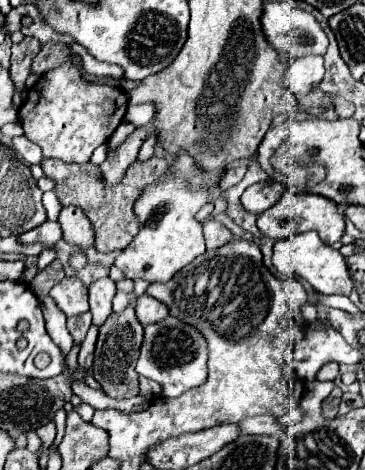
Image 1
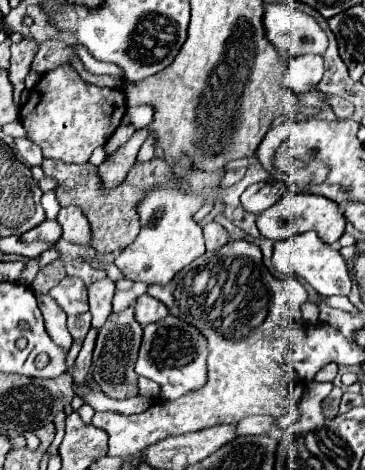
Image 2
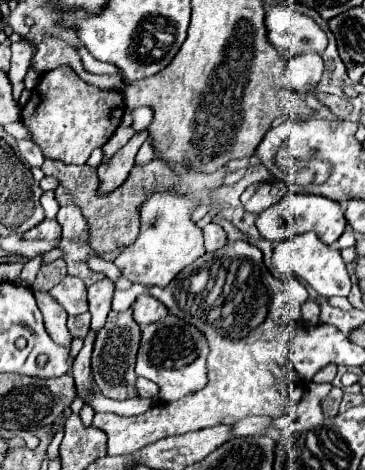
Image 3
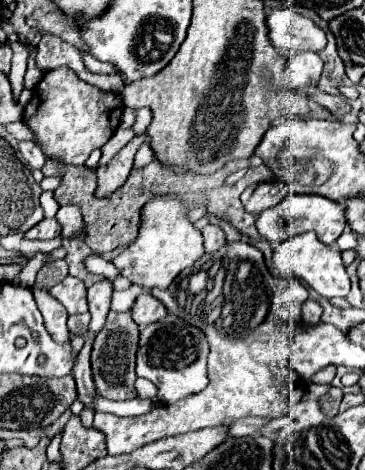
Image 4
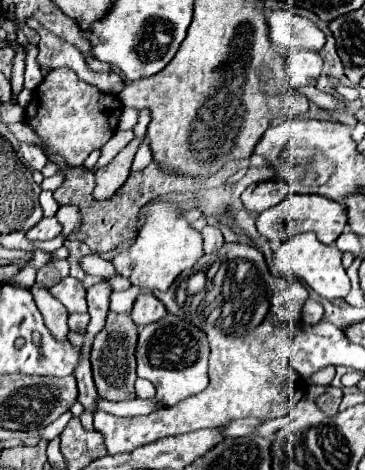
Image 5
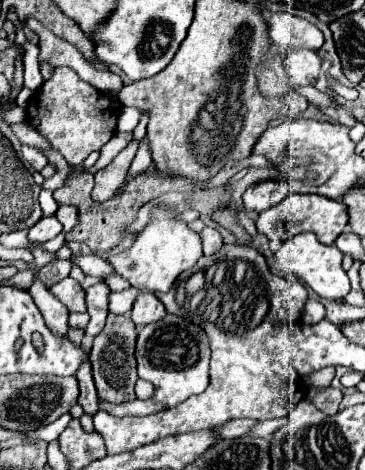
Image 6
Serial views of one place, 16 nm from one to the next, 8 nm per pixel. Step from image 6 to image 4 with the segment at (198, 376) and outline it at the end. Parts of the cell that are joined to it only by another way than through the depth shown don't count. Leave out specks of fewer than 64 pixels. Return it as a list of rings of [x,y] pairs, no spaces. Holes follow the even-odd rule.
[[[168,314],[166,318],[162,318],[154,324],[148,324],[140,332],[140,344],[138,344],[136,358],[138,358],[136,374],[158,386],[155,406],[174,404],[174,402],[178,402],[178,398],[182,400],[184,396],[200,392],[200,384],[202,384],[202,390],[208,384],[208,376],[206,376],[208,342],[206,342],[206,336],[202,330],[198,330],[192,324],[186,324],[182,318],[178,318],[174,314]],[[96,396],[94,398],[94,410],[96,412],[108,412],[121,417],[140,416],[148,413],[152,409],[154,409],[154,399],[113,401],[104,400],[102,396]]]

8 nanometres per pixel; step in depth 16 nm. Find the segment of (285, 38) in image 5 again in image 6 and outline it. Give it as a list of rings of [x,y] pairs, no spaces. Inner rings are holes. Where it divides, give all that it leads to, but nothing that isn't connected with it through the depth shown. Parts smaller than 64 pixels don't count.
[[[288,12],[272,14],[268,18],[268,28],[270,28],[272,44],[280,46],[282,50],[296,48],[296,46],[320,50],[320,44],[324,42],[322,32],[314,24],[298,16],[292,16]]]

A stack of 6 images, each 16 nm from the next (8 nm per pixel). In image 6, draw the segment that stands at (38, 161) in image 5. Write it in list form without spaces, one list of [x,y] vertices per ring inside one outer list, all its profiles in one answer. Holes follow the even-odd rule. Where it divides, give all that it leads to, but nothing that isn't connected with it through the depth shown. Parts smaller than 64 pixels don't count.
[[[22,146],[22,154],[24,154],[24,158],[28,160],[28,164],[34,168],[34,170],[42,170],[46,164],[48,164],[48,160],[46,160],[46,156],[40,152],[40,150],[36,150],[36,148],[30,148],[30,146]]]

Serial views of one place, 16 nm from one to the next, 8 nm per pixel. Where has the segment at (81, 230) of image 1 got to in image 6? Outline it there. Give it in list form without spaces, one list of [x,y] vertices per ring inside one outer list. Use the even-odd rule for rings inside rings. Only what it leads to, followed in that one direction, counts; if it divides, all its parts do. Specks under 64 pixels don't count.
[[[60,204],[58,210],[56,210],[56,218],[60,220],[60,224],[64,226],[64,232],[70,232],[76,222],[78,222],[78,210],[74,206],[68,206],[68,204]]]

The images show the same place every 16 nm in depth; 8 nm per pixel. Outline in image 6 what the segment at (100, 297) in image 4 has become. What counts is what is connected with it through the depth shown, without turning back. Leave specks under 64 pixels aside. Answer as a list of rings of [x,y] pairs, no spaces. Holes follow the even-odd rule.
[[[98,282],[86,290],[86,310],[90,314],[90,322],[84,330],[86,338],[94,338],[104,328],[108,316],[108,292],[110,288],[104,282]]]

